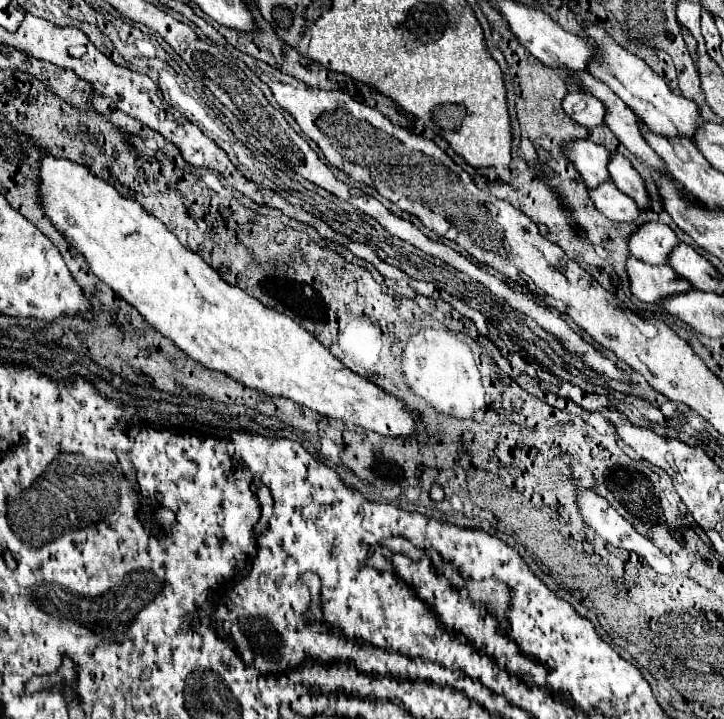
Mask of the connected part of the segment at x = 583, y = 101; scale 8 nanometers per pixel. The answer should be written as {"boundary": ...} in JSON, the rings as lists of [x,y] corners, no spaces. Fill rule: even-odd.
{"boundary":[[[571,91],[563,99],[563,109],[573,121],[581,123],[583,127],[605,125],[607,107],[593,95],[587,95],[587,93],[581,95],[577,91]]]}

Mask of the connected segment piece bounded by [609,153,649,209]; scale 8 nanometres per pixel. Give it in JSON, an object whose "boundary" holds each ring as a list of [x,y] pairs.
{"boundary":[[[613,153],[613,155],[611,155],[611,161],[609,161],[609,173],[611,173],[613,183],[615,183],[621,191],[625,191],[625,195],[629,195],[631,199],[635,199],[635,203],[637,203],[641,209],[647,209],[647,205],[649,205],[649,193],[647,193],[645,181],[643,181],[643,177],[631,167],[629,159],[625,159],[625,157],[619,155],[619,153]]]}

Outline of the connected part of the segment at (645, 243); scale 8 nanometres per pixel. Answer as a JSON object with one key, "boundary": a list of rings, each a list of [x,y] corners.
{"boundary":[[[651,221],[631,235],[629,251],[633,257],[649,265],[669,263],[669,251],[677,247],[677,241],[679,239],[669,225],[661,221]]]}

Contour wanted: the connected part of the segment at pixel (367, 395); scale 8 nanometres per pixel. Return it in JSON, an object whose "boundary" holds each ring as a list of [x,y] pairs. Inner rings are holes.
{"boundary":[[[43,147],[35,149],[41,151],[41,171],[39,171],[41,185],[37,199],[39,205],[43,207],[45,217],[63,235],[63,239],[85,257],[87,265],[91,267],[93,275],[97,275],[97,279],[109,285],[119,299],[125,299],[129,305],[133,305],[149,327],[153,327],[157,333],[173,341],[191,359],[205,365],[207,369],[221,371],[233,377],[245,387],[263,391],[267,395],[287,397],[325,417],[341,419],[345,423],[353,423],[381,435],[391,437],[413,435],[415,415],[411,415],[411,411],[401,401],[397,401],[393,395],[383,393],[377,385],[347,369],[299,323],[295,323],[283,313],[277,313],[261,305],[255,297],[247,295],[239,287],[225,283],[217,275],[217,271],[209,267],[197,253],[185,249],[157,217],[147,213],[137,201],[121,197],[121,193],[113,185],[93,175],[85,165],[79,165],[71,159],[53,157]]]}

